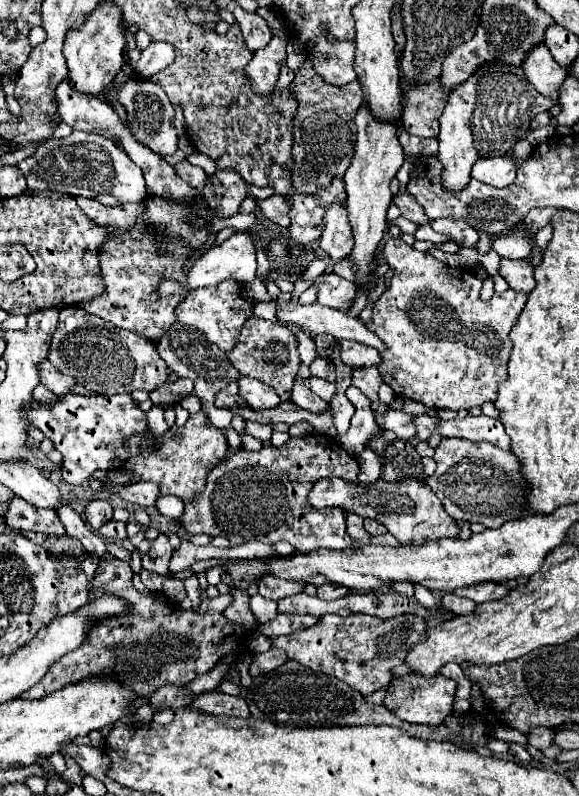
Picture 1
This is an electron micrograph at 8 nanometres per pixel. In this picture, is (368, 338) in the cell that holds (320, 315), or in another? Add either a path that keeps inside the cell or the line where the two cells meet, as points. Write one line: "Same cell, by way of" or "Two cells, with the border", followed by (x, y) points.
Same cell, by way of (348, 324)

